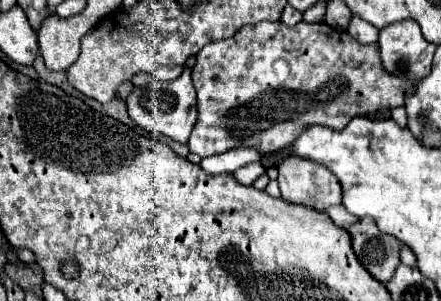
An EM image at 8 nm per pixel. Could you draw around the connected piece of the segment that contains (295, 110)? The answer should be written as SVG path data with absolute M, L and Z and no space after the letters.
M261 21L257 25L241 27L229 39L205 45L197 53L197 63L195 63L193 71L191 71L191 79L193 79L193 87L197 91L197 123L193 125L187 147L189 147L191 153L197 153L199 157L209 157L209 155L223 153L223 151L229 151L229 149L235 149L235 147L253 147L259 153L269 155L273 151L279 151L279 149L287 147L299 135L299 131L303 127L307 127L307 125L325 125L325 127L331 127L331 129L343 129L357 115L369 115L369 113L377 113L381 109L401 107L405 103L405 97L413 95L413 91L415 91L415 87L419 83L417 79L407 79L407 77L393 75L393 73L385 71L385 67L381 67L381 55L377 55L377 43L375 45L361 45L349 33L337 31L327 23L309 25L309 23L303 23L303 21L297 23L295 27L287 27L287 25L279 23L279 21L273 21L273 23L271 21Z

